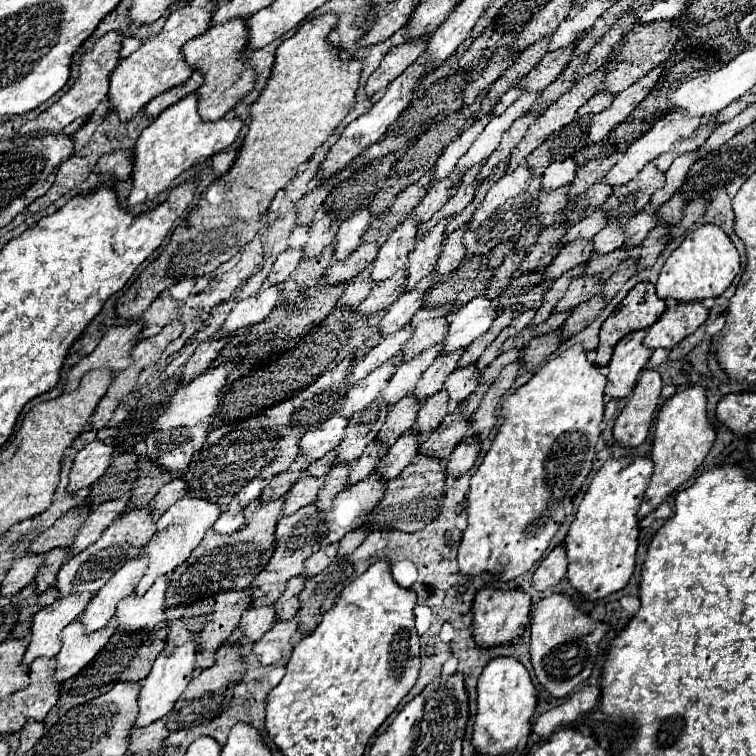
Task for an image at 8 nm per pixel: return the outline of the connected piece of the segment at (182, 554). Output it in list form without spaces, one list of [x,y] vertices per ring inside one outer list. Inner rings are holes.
[[[185,496],[181,502],[175,504],[171,510],[167,510],[163,516],[157,518],[157,522],[155,522],[155,524],[157,524],[157,530],[155,530],[155,534],[153,534],[151,540],[141,548],[141,554],[139,554],[139,556],[149,558],[149,566],[147,566],[147,570],[145,570],[143,578],[141,578],[141,582],[139,582],[137,588],[135,588],[135,596],[143,596],[143,594],[153,586],[153,582],[155,582],[159,576],[167,576],[167,574],[171,574],[177,566],[181,566],[183,560],[189,558],[189,554],[193,552],[193,548],[199,546],[199,542],[201,542],[201,538],[205,536],[207,528],[213,526],[213,522],[217,520],[217,516],[221,514],[221,508],[219,508],[217,504],[207,502],[207,500],[201,500],[201,498],[189,498],[189,496]],[[181,502],[183,502],[183,514],[173,512],[175,508],[179,510]]]

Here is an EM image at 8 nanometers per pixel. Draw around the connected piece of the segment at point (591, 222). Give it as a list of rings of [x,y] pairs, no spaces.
[[[593,212],[591,216],[583,218],[579,224],[575,224],[559,242],[561,248],[573,240],[591,240],[601,228],[605,228],[605,216],[601,216],[601,212]]]

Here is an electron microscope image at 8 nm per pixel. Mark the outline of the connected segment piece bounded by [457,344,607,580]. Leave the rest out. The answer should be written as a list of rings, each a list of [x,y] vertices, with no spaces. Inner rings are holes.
[[[575,344],[555,358],[551,358],[533,378],[519,386],[501,406],[503,424],[487,450],[481,466],[471,476],[471,488],[467,494],[467,530],[459,544],[459,570],[463,574],[497,572],[501,580],[511,580],[527,570],[543,556],[549,540],[565,520],[565,506],[577,494],[585,482],[591,462],[595,460],[595,444],[601,434],[607,376],[597,364],[589,364],[583,344]]]

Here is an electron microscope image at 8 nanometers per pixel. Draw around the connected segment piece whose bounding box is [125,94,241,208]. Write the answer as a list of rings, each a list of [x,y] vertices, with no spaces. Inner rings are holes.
[[[187,94],[177,104],[163,110],[137,138],[133,146],[133,188],[125,198],[125,206],[131,208],[135,204],[153,202],[161,192],[165,192],[171,182],[195,166],[201,158],[209,158],[223,148],[231,146],[239,136],[241,120],[237,118],[221,118],[217,122],[201,122],[197,114],[197,96]]]

